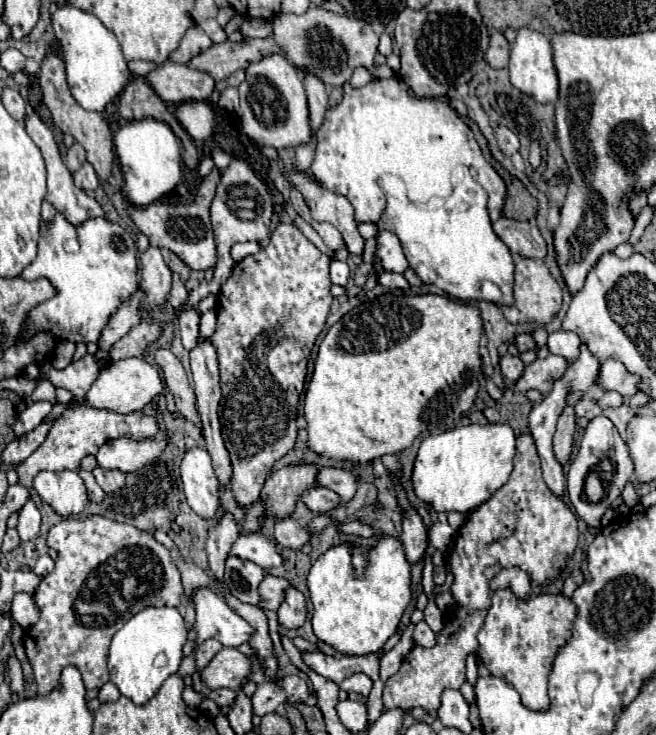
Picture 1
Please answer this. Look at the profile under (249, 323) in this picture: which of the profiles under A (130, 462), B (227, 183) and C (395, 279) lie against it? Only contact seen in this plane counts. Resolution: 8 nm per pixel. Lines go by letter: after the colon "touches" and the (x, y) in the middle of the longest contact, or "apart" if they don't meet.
A: apart
B: touches (227, 279)
C: apart

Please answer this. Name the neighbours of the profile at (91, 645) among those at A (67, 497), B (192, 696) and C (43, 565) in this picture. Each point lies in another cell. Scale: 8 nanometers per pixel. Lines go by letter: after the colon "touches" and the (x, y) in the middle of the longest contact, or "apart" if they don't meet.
A: touches (72, 516)
B: apart
C: touches (52, 569)

